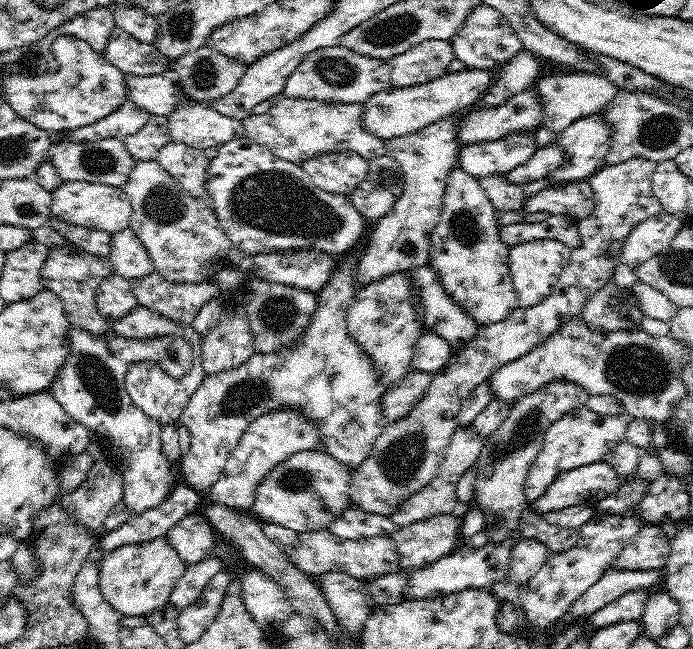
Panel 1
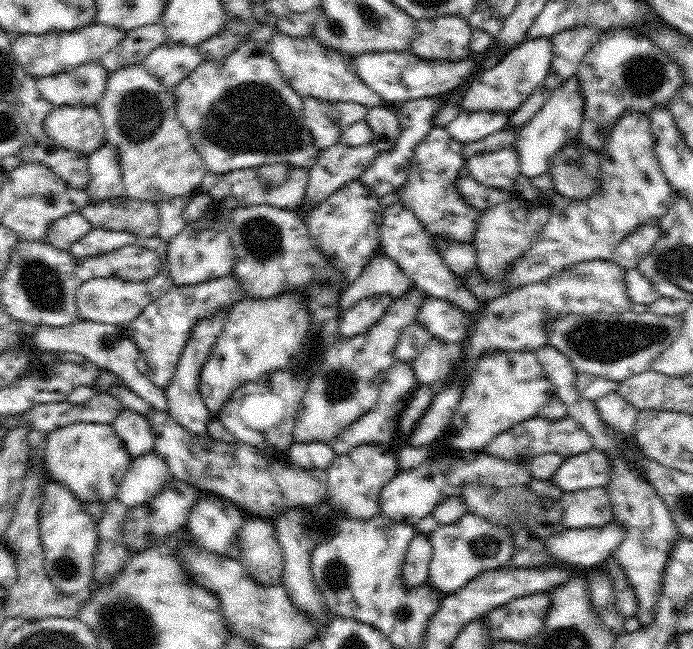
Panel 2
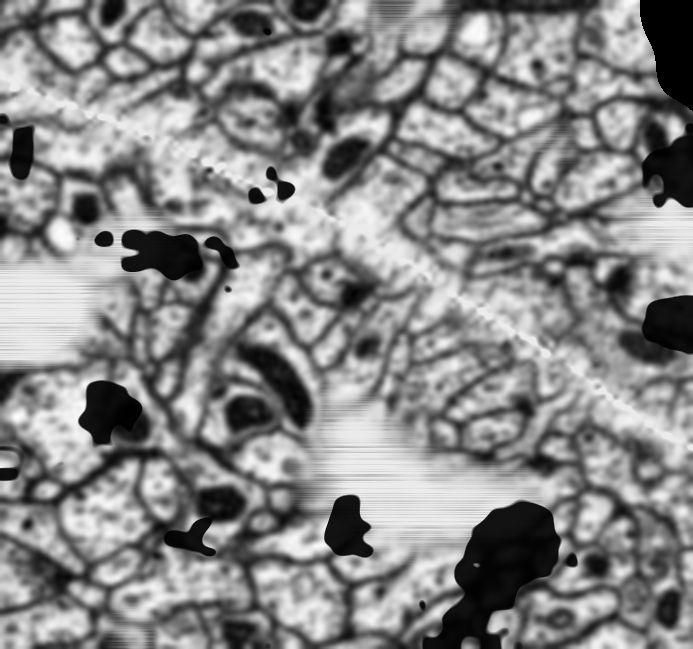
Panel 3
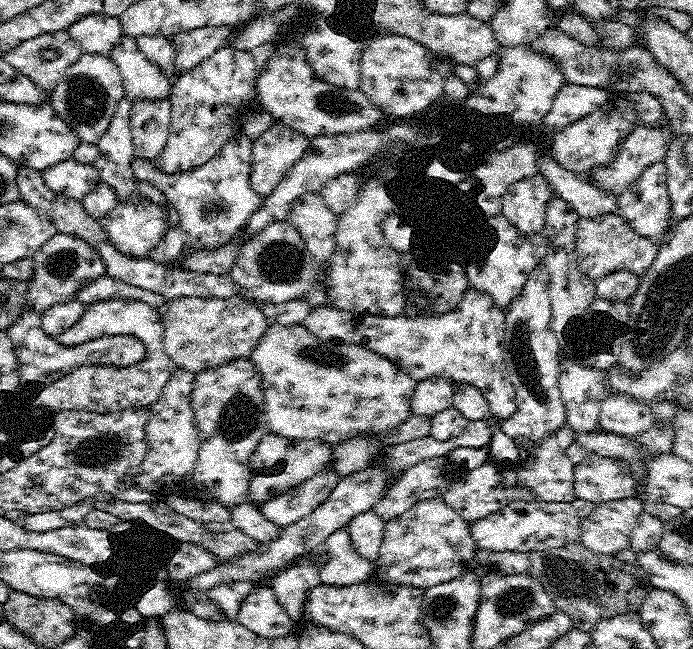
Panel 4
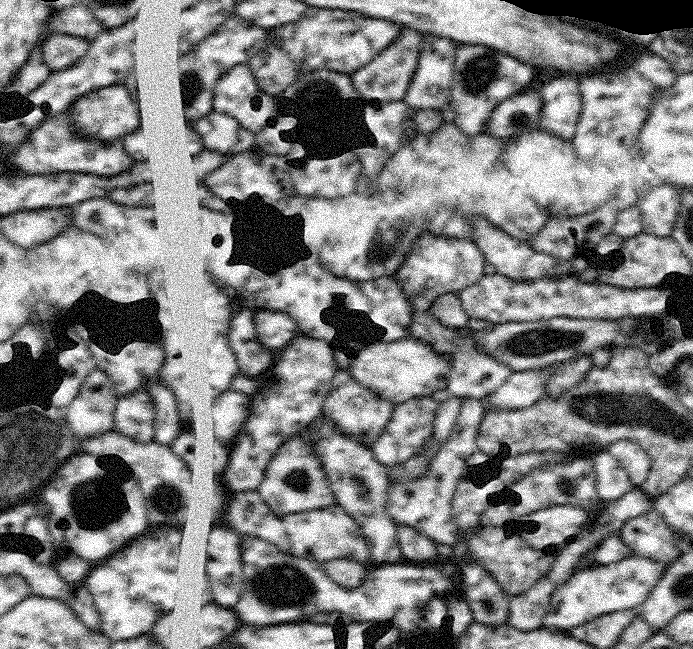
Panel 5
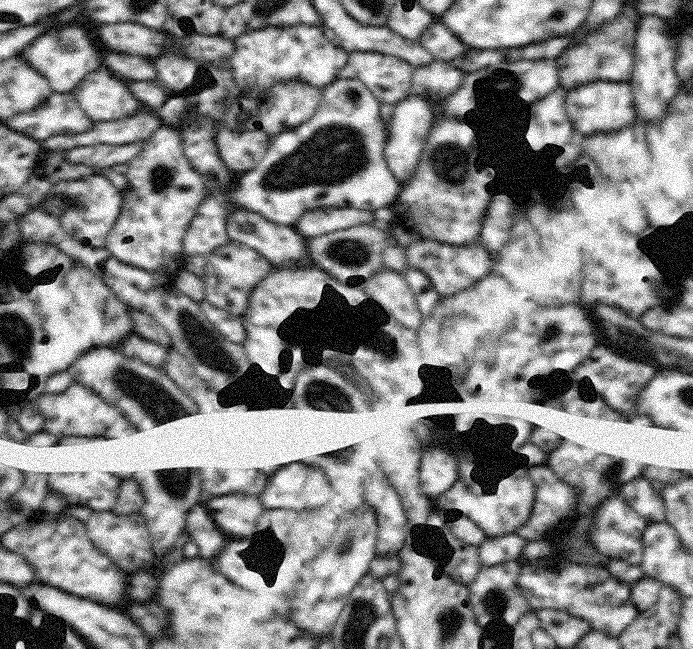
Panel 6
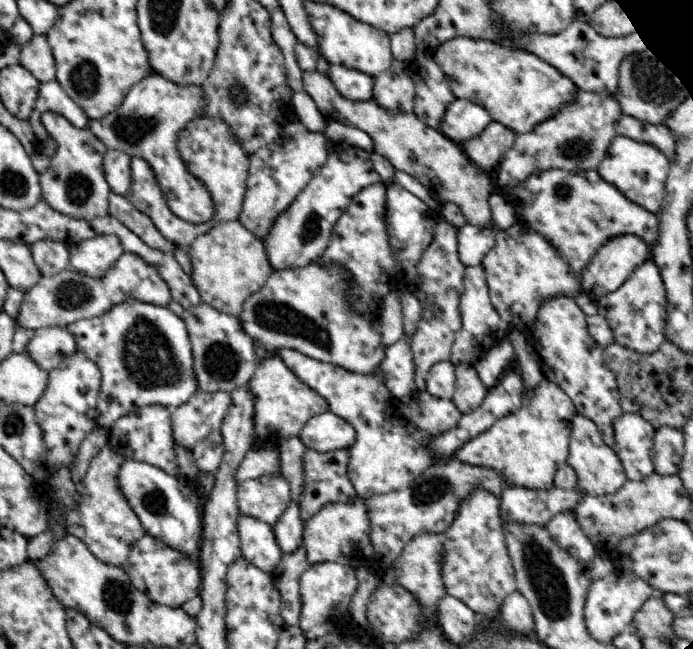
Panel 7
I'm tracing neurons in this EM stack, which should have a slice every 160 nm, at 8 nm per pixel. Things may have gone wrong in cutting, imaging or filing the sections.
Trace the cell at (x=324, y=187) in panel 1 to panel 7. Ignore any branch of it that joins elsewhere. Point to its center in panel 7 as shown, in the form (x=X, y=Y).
(x=191, y=421)

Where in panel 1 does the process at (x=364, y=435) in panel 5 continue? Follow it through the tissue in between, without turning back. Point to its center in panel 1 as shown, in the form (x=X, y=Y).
(x=380, y=313)

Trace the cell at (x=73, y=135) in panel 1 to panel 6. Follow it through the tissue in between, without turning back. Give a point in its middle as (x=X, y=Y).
(x=446, y=47)

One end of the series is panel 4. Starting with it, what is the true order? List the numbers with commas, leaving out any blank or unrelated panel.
4, 7, 2, 1, 6, 3, 5

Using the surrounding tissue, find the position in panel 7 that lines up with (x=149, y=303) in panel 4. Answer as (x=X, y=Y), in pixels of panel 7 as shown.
(x=161, y=241)

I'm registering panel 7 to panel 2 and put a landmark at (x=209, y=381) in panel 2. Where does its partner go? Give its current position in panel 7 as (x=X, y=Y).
(x=354, y=194)

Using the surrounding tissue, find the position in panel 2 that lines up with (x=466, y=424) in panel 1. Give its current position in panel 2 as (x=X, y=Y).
(x=411, y=348)

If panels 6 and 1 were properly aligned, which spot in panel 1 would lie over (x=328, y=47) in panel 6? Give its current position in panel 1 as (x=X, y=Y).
(x=265, y=112)

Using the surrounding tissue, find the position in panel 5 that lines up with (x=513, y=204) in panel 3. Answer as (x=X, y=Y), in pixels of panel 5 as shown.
(x=565, y=289)

